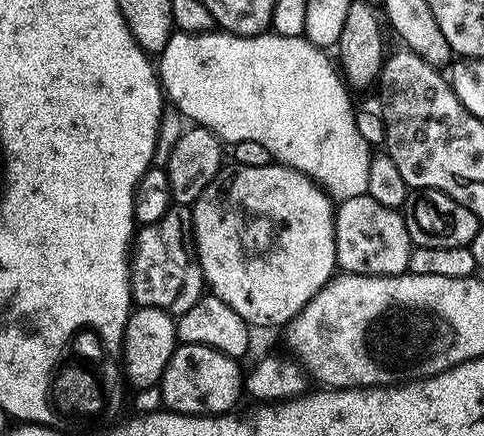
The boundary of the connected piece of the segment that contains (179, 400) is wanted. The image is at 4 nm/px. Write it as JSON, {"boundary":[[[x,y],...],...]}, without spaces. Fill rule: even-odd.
{"boundary":[[[182,343],[173,352],[171,362],[163,374],[159,385],[164,407],[171,412],[177,412],[181,416],[220,416],[234,411],[237,399],[243,396],[243,368],[236,359],[225,356],[214,348],[207,348],[202,344]]]}

